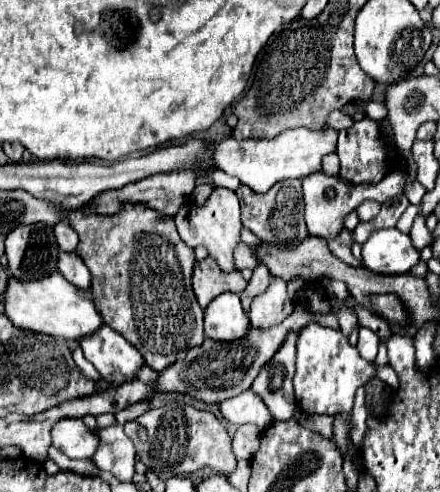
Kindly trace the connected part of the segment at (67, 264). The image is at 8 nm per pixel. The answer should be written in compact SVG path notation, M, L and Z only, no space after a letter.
M60 252L60 258L58 258L58 270L60 274L72 282L74 286L82 288L82 290L90 290L92 288L92 274L90 270L86 268L84 260L76 254L76 252Z

